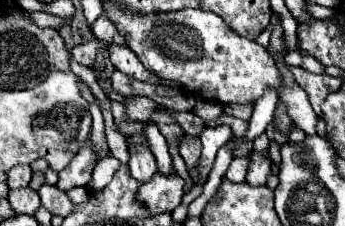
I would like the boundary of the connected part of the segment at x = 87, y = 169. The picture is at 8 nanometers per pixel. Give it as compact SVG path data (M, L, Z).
M90 137L82 143L82 147L78 149L78 153L74 155L74 159L70 161L70 165L58 173L58 187L62 191L68 191L72 187L78 187L78 185L86 185L90 179L92 179L92 171L94 171L94 165L98 163L98 153L94 151L94 143L90 141Z

